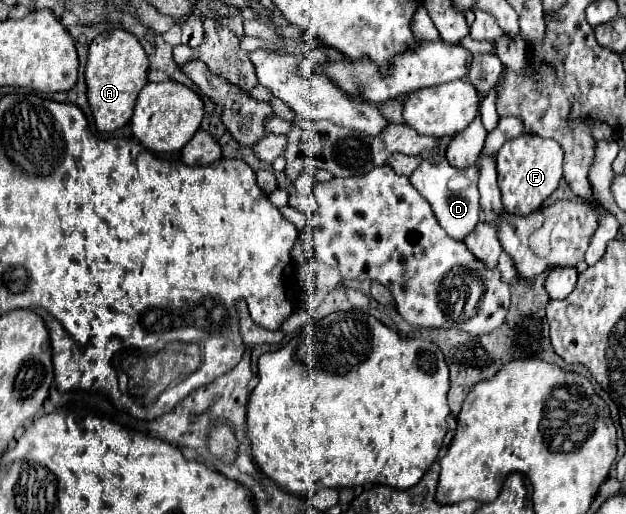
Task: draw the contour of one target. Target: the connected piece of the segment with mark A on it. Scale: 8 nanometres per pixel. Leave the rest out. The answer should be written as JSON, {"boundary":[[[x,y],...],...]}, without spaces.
{"boundary":[[[111,29],[95,37],[89,45],[89,59],[85,67],[85,81],[87,81],[87,99],[93,111],[95,127],[99,131],[115,131],[131,121],[133,105],[141,87],[147,85],[147,71],[149,59],[143,51],[139,39],[125,31],[125,29]]]}

